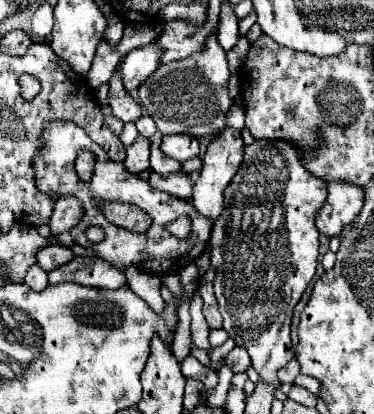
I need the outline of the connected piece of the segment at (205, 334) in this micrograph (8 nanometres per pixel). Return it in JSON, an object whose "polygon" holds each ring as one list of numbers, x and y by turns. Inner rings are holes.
{"polygon":[[200,286,195,290,193,300,190,301,190,314,191,314,191,339,192,342,200,349,207,352,211,350,209,343,209,327,202,313,203,301,199,292]]}

